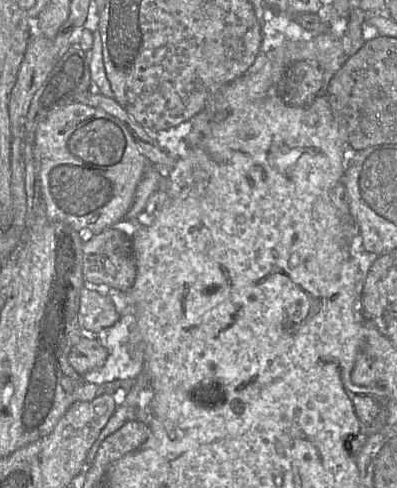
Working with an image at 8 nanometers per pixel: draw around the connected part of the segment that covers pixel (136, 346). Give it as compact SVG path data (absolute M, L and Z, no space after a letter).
M113 296L117 311L121 315L119 320L111 327L104 328L94 336L106 348L108 356L103 366L86 372L85 381L101 386L114 380L136 379L145 365L145 343L137 325L135 307L127 305L119 296Z

